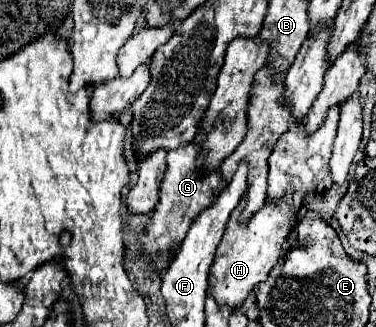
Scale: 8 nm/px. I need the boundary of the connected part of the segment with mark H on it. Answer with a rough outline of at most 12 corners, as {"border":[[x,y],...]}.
{"border":[[292,192],[240,222],[232,212],[210,290],[240,306],[288,250]]}

